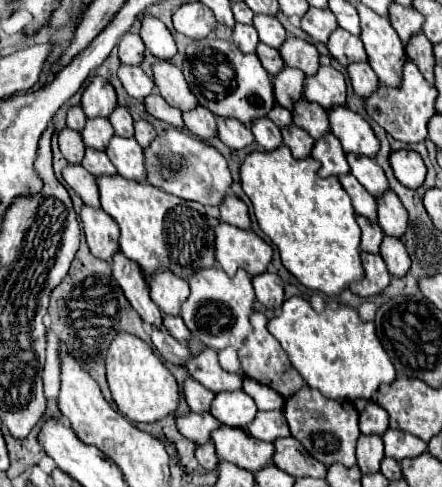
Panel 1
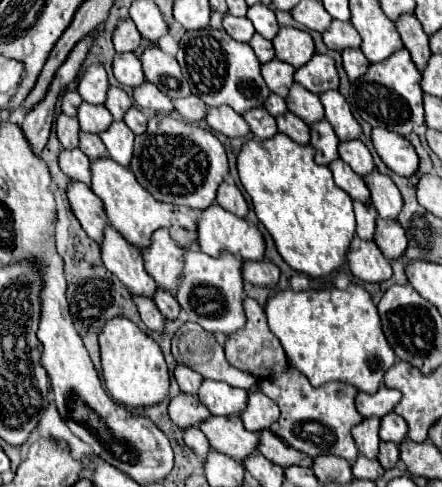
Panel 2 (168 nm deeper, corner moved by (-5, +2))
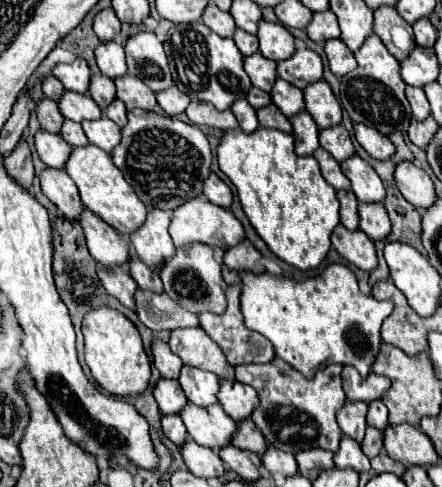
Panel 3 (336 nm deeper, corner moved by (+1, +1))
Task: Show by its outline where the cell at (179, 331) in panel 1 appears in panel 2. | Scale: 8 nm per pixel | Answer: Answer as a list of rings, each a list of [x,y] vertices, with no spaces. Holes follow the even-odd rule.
[[[157,288],[157,292],[155,292],[155,296],[153,296],[153,302],[157,304],[157,308],[161,310],[161,314],[165,316],[165,318],[169,318],[169,320],[177,320],[177,316],[179,316],[179,302],[175,300],[175,296],[171,296],[167,290],[163,290],[163,288]]]

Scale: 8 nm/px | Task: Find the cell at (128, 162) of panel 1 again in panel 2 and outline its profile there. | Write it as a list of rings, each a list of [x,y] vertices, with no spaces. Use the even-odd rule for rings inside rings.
[[[111,122],[105,132],[99,134],[109,156],[121,166],[129,166],[133,156],[133,138],[135,134],[127,128],[125,122]]]

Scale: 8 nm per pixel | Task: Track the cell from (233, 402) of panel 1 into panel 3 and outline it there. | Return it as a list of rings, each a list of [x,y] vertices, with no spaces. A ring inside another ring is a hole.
[[[183,367],[179,383],[187,399],[199,407],[209,407],[219,403],[217,393],[221,389],[221,379],[215,373],[207,373],[195,367]]]

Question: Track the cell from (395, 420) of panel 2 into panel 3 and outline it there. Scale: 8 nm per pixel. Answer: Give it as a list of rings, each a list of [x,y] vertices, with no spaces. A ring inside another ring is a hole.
[[[373,401],[369,403],[369,413],[367,413],[367,423],[379,431],[385,431],[387,425],[389,425],[389,419],[387,419],[387,407],[383,405],[383,401]]]

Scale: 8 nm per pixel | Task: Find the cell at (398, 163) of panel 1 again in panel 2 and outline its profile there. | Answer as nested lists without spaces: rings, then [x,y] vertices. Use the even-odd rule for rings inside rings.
[[[373,128],[371,132],[373,146],[379,158],[399,176],[411,176],[417,170],[419,158],[413,146],[399,134],[387,132],[385,128]]]

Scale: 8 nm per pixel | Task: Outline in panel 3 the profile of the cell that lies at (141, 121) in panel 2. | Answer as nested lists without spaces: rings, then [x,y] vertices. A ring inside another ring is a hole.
[[[115,99],[113,105],[109,105],[109,107],[105,109],[105,115],[107,115],[111,121],[115,121],[119,127],[123,127],[123,125],[127,123],[127,109],[125,109],[123,101],[119,101],[119,99]]]

